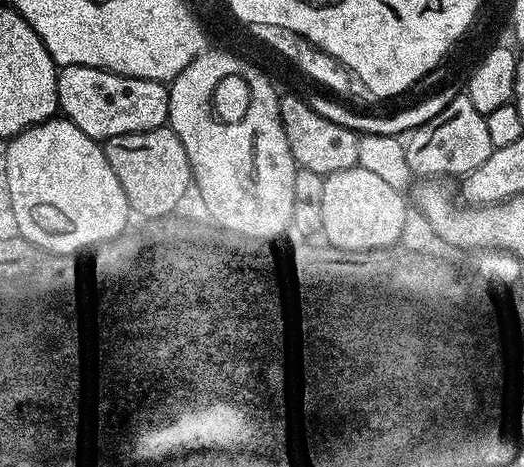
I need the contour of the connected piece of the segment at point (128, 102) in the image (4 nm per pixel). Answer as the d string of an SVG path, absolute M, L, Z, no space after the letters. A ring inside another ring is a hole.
M63 65L57 71L57 103L60 112L83 135L104 143L111 137L135 131L160 129L169 120L169 91L160 81L128 77L86 65Z

